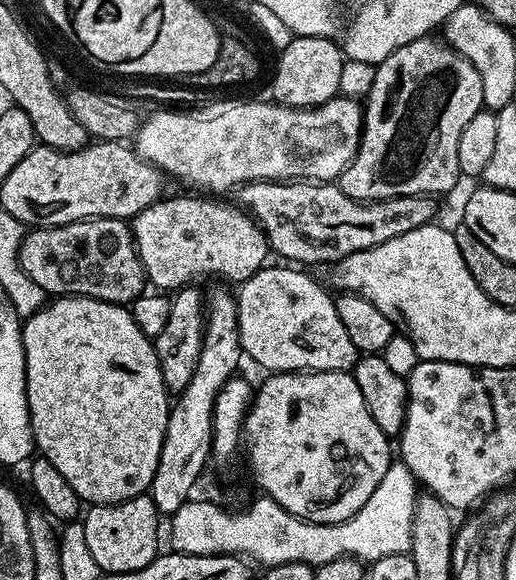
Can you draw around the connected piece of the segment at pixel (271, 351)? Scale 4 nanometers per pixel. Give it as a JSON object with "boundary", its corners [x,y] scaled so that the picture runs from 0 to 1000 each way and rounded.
{"boundary":[[[512,460],[502,464],[475,486],[461,493],[455,521],[459,522],[459,564],[463,566],[463,598],[473,610],[479,609],[504,629],[506,634],[517,636],[525,643],[583,643],[601,640],[607,643],[655,643],[659,640],[680,640],[688,634],[690,622],[696,621],[700,610],[696,603],[684,598],[682,588],[676,584],[669,562],[661,557],[661,548],[653,545],[653,529],[649,528],[649,512],[634,507],[607,479],[601,469],[589,467],[579,460],[548,460],[556,464],[525,464],[527,460]]]}

